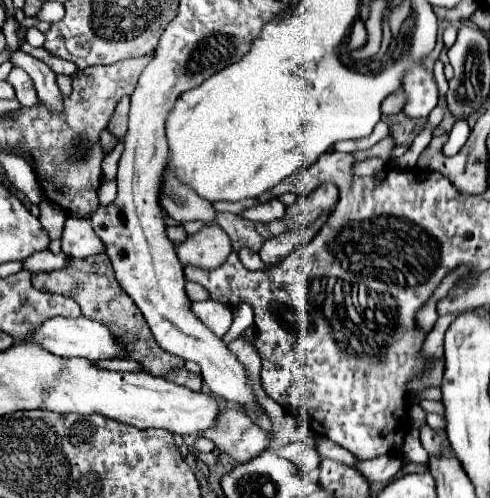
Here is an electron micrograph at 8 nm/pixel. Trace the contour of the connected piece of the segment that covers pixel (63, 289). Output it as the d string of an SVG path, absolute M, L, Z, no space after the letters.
M106 254L88 256L84 260L68 258L68 268L60 268L60 270L52 270L52 272L44 272L44 274L34 276L32 278L32 286L42 290L42 292L62 294L62 296L68 296L68 298L76 300L80 304L83 316L102 322L116 336L116 340L122 340L122 344L126 348L126 358L128 360L136 360L142 366L144 372L148 372L152 376L166 378L166 380L170 380L174 384L180 384L180 386L186 386L190 390L200 392L202 376L188 372L184 368L184 360L164 352L156 344L156 340L152 338L152 332L150 332L142 312L136 308L136 304L132 304L132 298L120 288L118 280L116 280L116 276L112 272L112 264L110 264Z

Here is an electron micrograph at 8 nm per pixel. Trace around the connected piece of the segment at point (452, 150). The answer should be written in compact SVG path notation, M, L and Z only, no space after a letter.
M458 120L448 134L448 140L442 146L442 154L444 156L454 156L456 152L460 152L460 148L468 140L468 134L470 134L470 128L468 128L466 120Z

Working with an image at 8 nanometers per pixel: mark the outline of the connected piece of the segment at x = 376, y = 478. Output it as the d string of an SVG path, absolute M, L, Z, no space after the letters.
M398 454L394 456L380 456L374 460L362 460L360 464L356 464L356 468L366 476L368 482L390 482L398 470L402 466L402 458L398 458Z

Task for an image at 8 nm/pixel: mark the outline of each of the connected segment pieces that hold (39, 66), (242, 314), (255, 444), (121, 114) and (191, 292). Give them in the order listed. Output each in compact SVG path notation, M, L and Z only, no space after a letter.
M16 50L14 54L10 54L10 62L14 66L18 66L18 68L24 68L30 74L30 78L36 84L38 100L40 102L44 102L54 112L60 112L62 110L62 104L60 104L62 102L62 94L58 90L56 76L54 76L54 72L42 60L34 58L34 56L28 56L22 50Z
M244 304L236 306L236 308L234 308L234 324L232 324L230 330L224 334L224 342L230 344L232 340L236 340L248 326L252 326L252 322L254 322L254 314L252 314L250 306L244 306Z
M228 408L220 412L216 428L206 430L204 436L240 464L254 460L260 452L268 450L272 440L272 434L256 426L244 412Z
M124 96L118 106L116 106L116 112L112 114L112 120L108 124L108 130L114 132L120 140L124 138L126 134L126 126L128 126L128 110L130 110L130 96Z
M186 282L186 294L188 294L188 298L190 300L206 300L208 298L208 292L206 292L206 288L202 288L200 284L196 284L196 282Z

